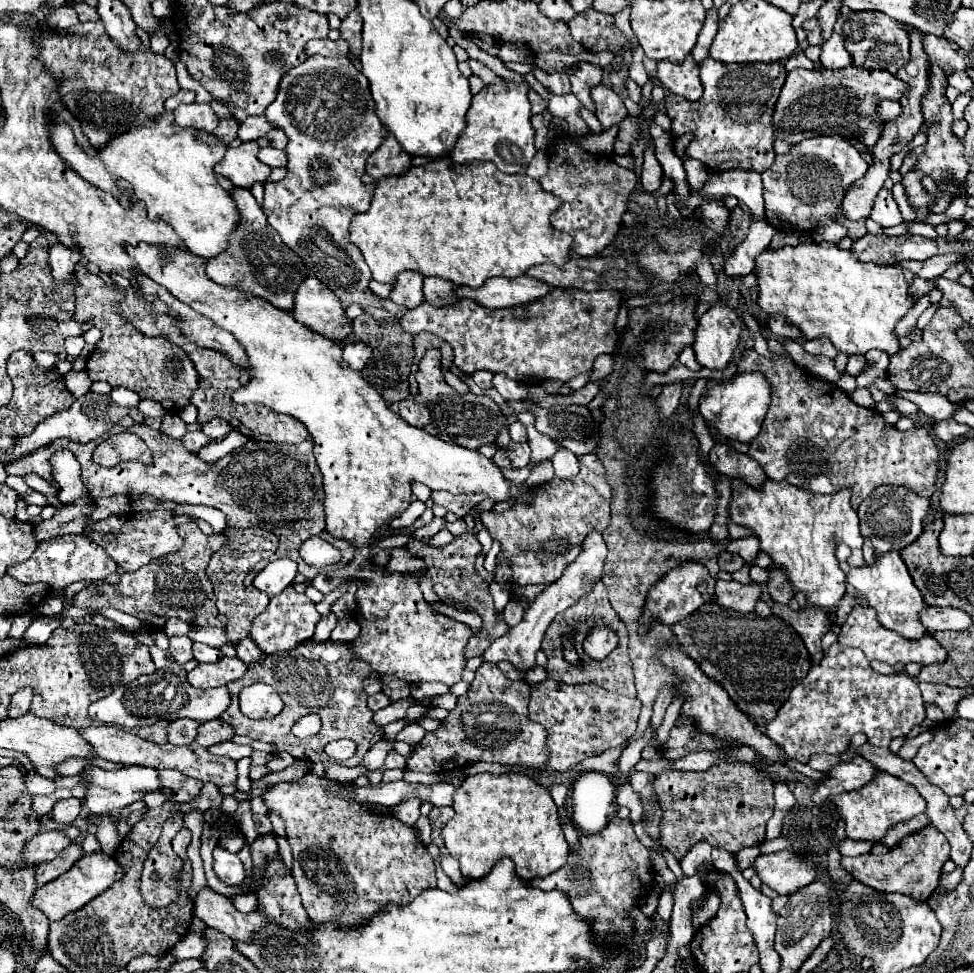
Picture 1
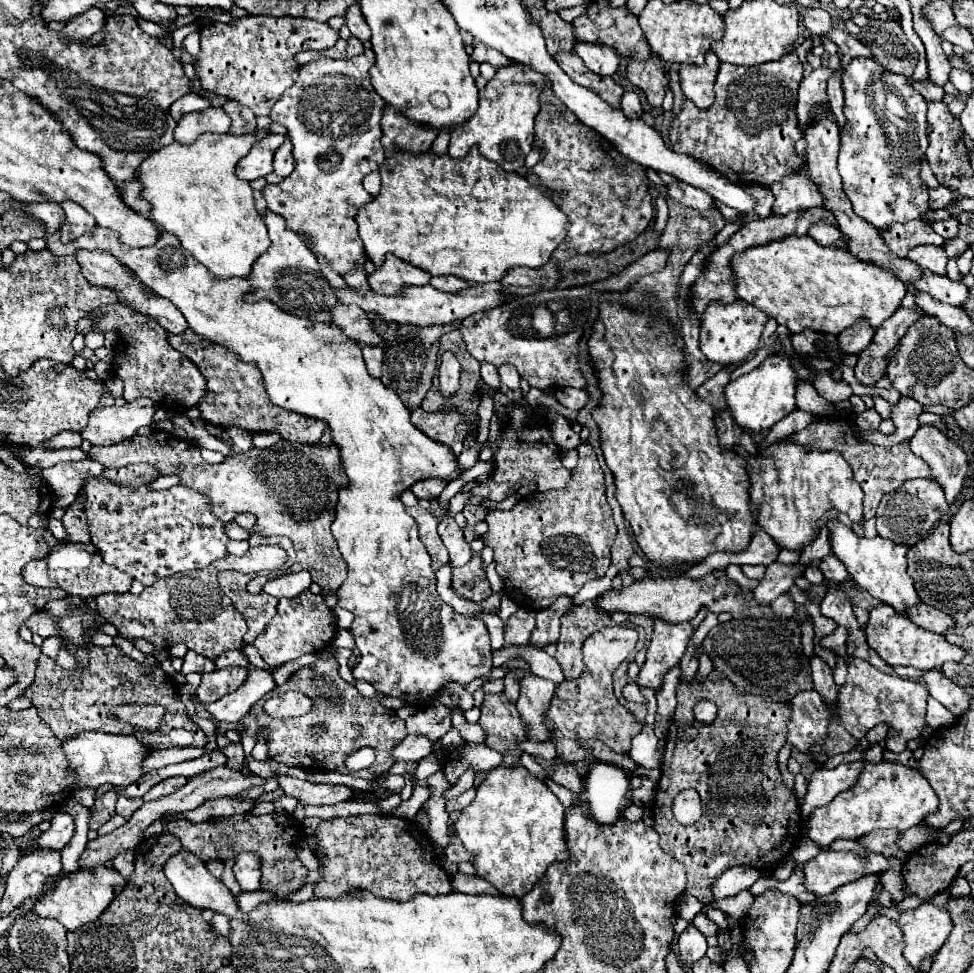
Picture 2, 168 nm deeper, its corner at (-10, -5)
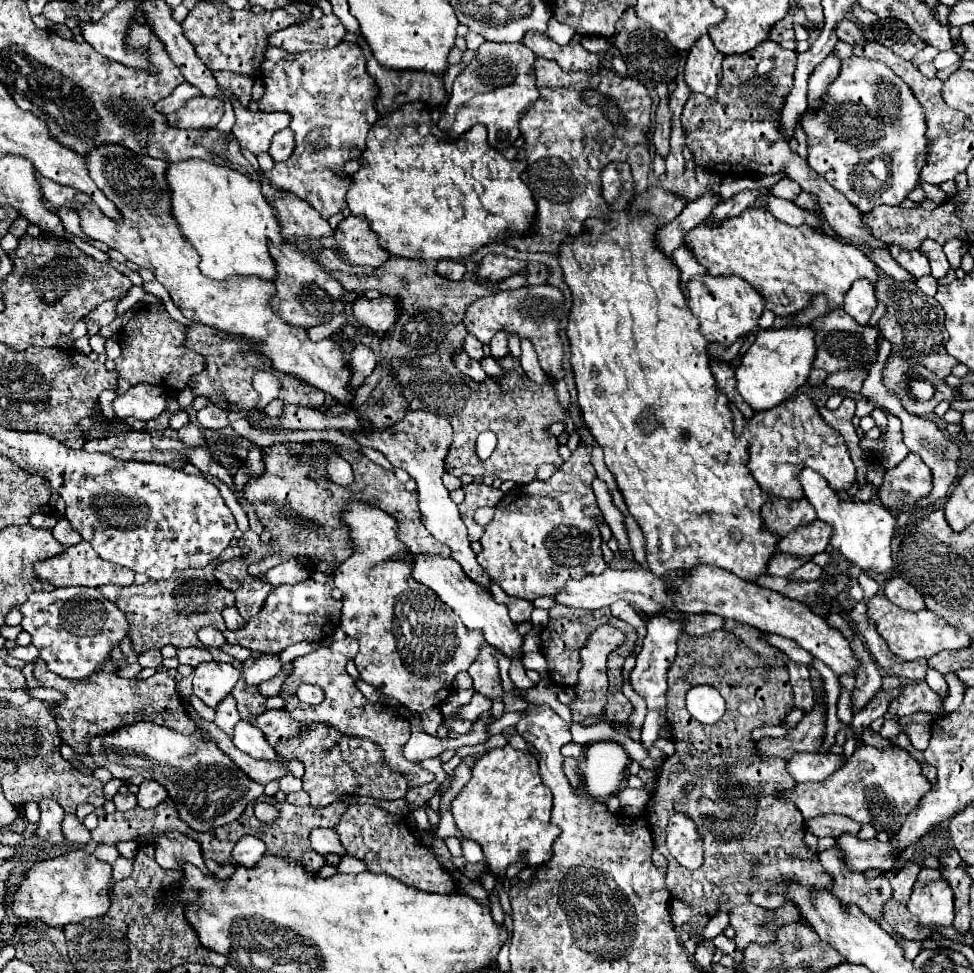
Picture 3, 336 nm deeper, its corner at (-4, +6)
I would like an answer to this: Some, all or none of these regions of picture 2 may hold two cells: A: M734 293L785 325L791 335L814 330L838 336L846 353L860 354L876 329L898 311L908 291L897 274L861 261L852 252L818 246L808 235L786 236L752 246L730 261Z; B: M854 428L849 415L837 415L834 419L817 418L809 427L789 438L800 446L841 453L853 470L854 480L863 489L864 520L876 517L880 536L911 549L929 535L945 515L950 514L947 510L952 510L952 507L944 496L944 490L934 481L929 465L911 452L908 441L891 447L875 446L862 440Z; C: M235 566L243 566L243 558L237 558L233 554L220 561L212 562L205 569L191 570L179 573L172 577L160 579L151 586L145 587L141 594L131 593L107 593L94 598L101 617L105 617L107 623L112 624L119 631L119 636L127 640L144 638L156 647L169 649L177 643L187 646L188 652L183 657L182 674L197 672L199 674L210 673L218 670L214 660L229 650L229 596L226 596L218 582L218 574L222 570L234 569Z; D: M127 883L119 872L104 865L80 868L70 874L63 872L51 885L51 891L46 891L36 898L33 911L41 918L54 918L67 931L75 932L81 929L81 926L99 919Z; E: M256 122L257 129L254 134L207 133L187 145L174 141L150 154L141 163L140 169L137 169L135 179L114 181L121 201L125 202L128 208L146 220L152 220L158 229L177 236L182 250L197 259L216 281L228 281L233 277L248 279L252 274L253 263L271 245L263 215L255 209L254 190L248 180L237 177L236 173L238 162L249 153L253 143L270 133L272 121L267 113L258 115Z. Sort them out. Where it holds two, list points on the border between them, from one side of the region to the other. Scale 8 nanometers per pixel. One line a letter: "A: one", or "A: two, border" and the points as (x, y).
A: two, border (875, 329), (865, 318), (861, 317), (837, 335)
B: two, border (932, 479), (930, 477), (906, 479), (880, 501), (875, 512), (876, 516)
C: two, border (188, 650), (197, 651), (213, 661)
D: one
E: two, border (135, 178), (141, 182), (143, 187), (141, 195), (151, 205), (150, 213), (152, 219)

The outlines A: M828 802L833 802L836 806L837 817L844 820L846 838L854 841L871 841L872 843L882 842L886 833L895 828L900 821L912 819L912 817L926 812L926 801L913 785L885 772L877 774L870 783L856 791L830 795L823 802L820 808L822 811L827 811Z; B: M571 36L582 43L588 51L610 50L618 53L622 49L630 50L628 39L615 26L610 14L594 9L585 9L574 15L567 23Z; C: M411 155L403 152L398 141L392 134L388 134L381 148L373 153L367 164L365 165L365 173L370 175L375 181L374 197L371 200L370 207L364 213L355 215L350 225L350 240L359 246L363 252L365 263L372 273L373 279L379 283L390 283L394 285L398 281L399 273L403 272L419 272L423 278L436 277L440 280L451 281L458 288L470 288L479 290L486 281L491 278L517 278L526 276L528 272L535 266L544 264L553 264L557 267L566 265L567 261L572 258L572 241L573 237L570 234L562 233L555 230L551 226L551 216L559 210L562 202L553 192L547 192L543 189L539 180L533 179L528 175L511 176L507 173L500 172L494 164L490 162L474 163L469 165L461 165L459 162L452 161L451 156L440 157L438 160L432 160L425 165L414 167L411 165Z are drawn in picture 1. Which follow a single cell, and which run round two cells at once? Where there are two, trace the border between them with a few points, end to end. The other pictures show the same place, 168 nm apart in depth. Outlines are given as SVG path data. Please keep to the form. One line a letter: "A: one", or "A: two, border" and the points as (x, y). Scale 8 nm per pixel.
A: one
B: one
C: two, border (412, 166), (402, 175), (386, 177), (375, 185)

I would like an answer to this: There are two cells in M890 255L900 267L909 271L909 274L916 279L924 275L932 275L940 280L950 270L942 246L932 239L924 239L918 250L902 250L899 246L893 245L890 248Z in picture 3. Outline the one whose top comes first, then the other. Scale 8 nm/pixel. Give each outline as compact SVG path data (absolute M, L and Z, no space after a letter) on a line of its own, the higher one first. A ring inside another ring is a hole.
M924 239L920 243L918 251L927 257L933 277L940 280L947 275L947 272L950 270L950 265L939 243L932 241L932 239Z
M893 245L890 248L890 255L896 263L903 267L909 274L919 279L924 275L931 275L931 266L925 257L918 250L902 250L899 246Z

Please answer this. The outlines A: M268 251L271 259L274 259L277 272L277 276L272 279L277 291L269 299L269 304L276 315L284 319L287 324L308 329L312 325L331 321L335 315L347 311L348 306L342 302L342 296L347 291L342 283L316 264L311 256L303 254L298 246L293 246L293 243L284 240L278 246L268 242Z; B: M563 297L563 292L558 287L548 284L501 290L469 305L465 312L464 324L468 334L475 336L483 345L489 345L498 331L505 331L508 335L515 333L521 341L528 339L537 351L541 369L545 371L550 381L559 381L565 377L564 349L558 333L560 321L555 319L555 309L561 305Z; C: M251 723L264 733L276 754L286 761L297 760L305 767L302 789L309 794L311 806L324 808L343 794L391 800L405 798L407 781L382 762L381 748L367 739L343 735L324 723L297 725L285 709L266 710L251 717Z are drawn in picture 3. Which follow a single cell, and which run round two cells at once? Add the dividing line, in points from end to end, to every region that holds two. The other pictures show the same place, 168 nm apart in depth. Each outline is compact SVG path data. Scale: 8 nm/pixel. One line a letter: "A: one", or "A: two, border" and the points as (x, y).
A: one
B: one
C: one

